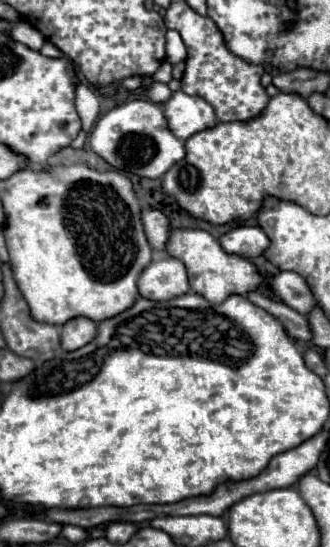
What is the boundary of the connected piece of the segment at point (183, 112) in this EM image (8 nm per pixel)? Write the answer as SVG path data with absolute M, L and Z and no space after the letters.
M183 91L173 93L165 103L165 117L169 121L169 129L183 141L193 137L197 131L217 125L213 107L205 99L189 97Z

